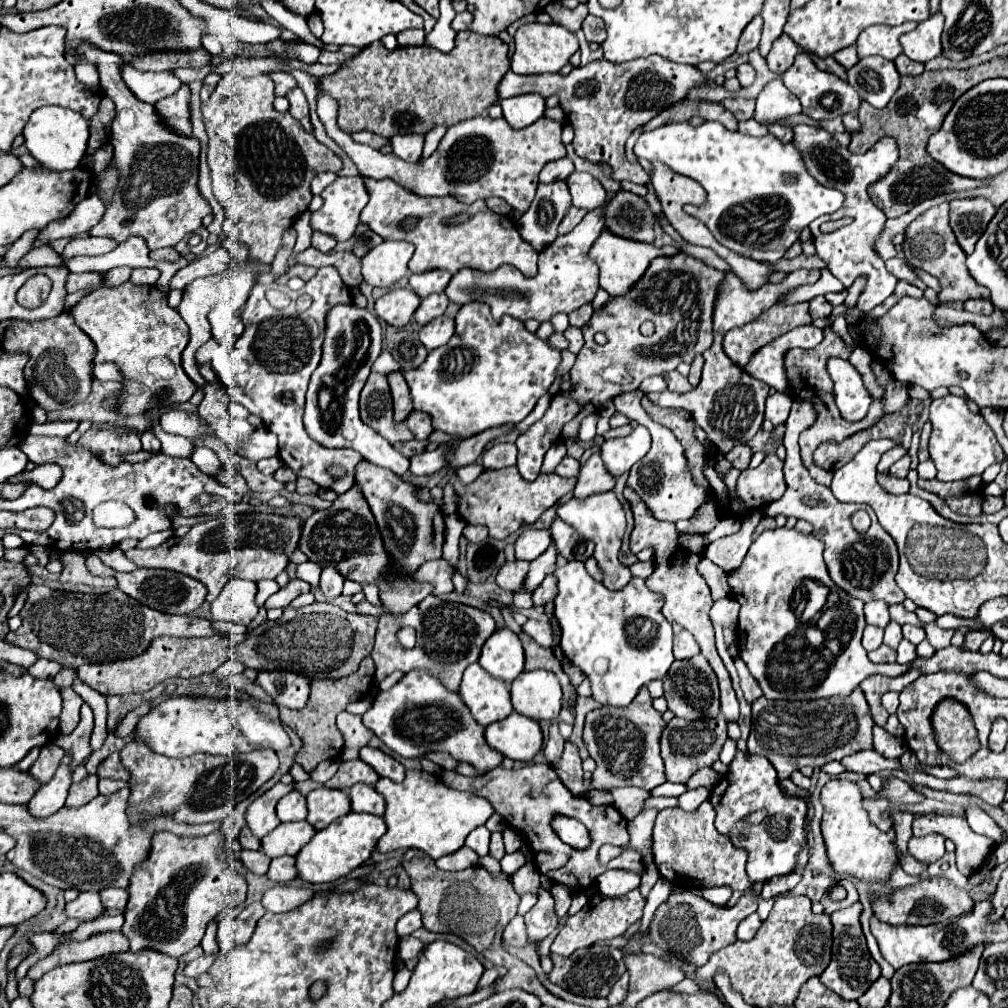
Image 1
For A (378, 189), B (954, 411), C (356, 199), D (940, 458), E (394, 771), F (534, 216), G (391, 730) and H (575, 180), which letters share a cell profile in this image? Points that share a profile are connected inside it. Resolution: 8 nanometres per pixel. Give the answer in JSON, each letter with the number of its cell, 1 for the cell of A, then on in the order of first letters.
{"A":1,"B":2,"C":3,"D":2,"E":4,"F":5,"G":6,"H":7}

